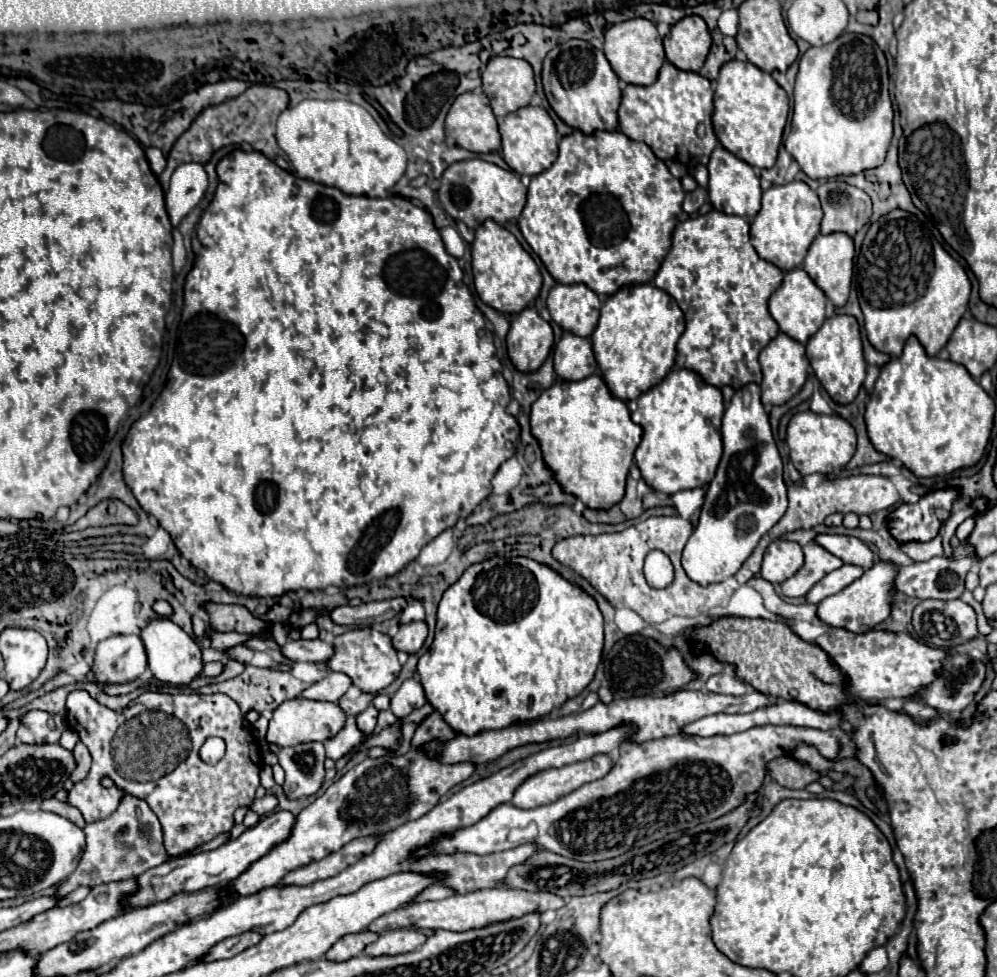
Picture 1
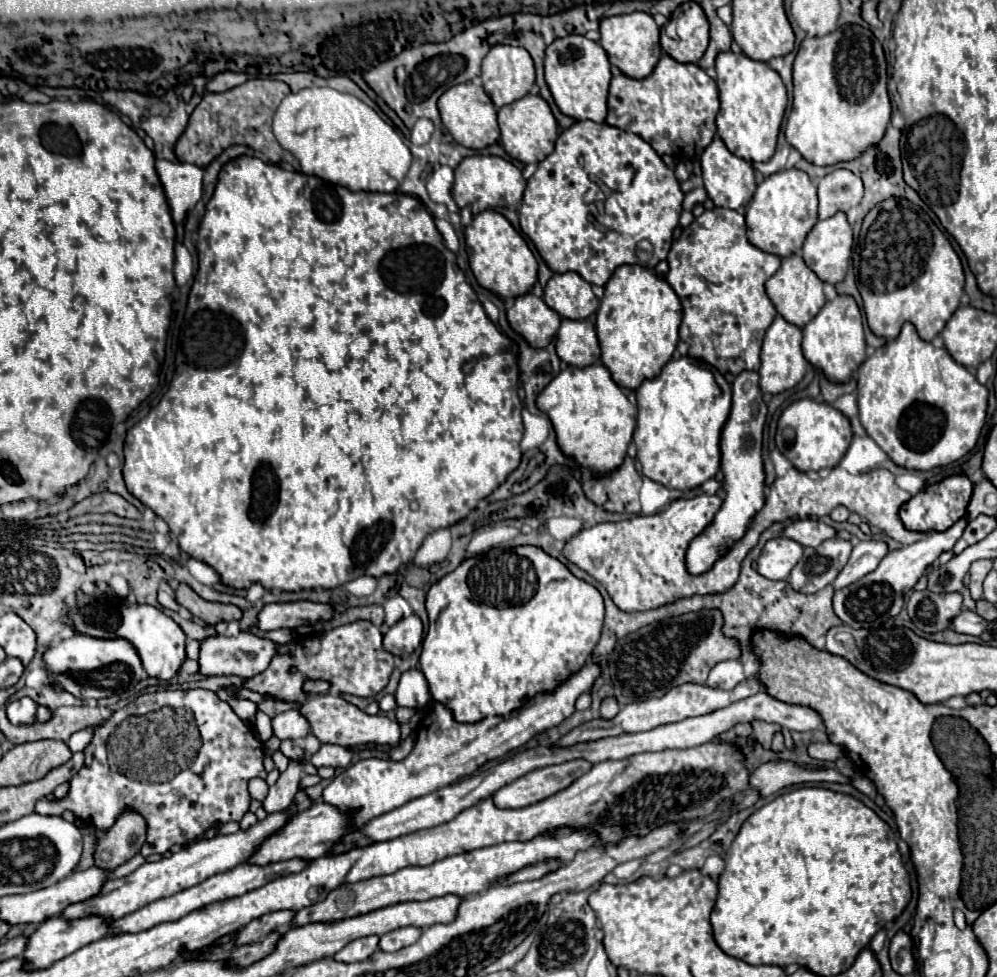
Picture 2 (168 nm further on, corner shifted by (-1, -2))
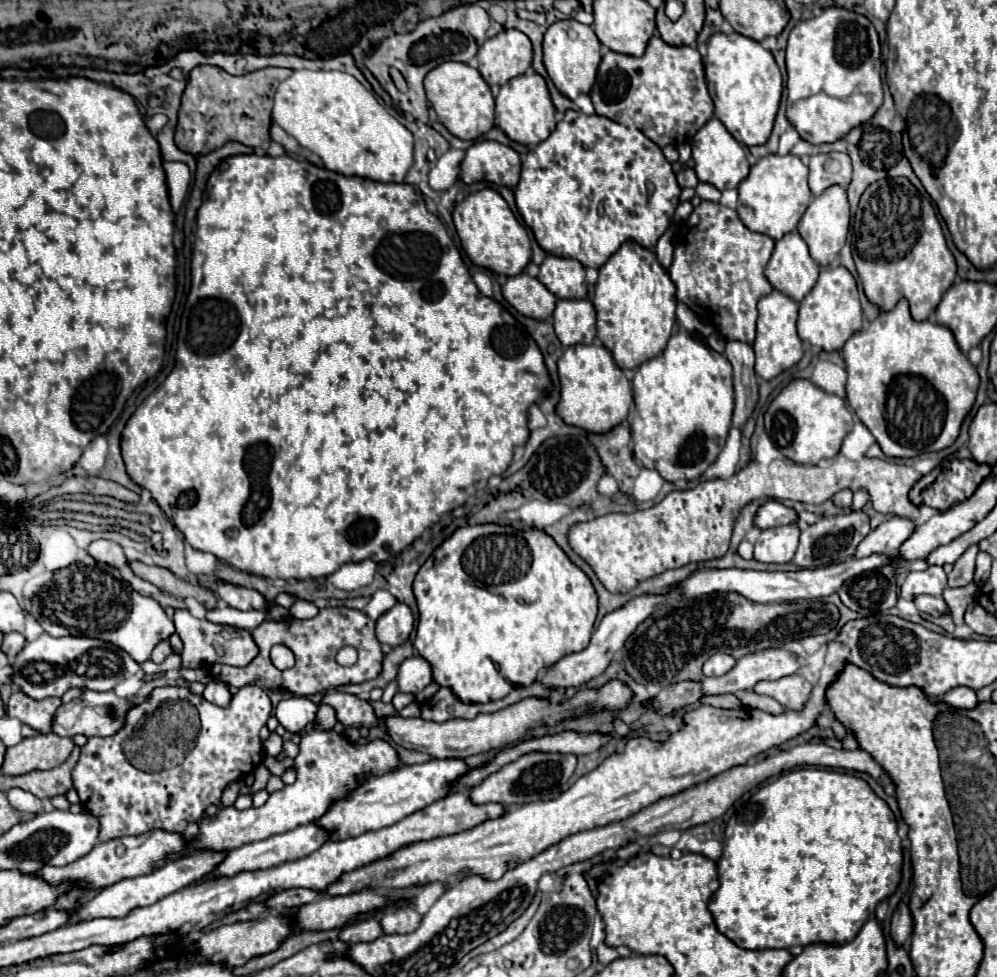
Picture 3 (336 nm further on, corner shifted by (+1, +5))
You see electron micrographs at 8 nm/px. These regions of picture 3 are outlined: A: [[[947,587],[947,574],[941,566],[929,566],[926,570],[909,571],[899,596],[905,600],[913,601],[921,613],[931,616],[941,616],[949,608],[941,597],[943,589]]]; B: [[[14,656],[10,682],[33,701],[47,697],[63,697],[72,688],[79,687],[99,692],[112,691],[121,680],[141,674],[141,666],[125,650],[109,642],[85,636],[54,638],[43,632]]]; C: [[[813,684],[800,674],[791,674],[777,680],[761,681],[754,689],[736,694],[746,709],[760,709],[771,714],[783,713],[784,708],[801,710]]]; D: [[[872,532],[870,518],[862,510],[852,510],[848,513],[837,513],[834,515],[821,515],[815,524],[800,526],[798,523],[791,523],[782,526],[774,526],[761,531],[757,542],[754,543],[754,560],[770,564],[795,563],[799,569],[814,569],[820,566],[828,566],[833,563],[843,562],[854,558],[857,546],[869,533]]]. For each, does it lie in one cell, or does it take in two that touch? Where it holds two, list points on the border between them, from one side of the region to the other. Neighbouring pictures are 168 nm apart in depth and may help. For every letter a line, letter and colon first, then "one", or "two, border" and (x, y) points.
A: two, border (940, 597), (923, 593), (914, 596), (912, 600)
B: one
C: two, border (753, 690), (772, 697), (784, 707)
D: two, border (801, 526), (798, 544), (792, 561)

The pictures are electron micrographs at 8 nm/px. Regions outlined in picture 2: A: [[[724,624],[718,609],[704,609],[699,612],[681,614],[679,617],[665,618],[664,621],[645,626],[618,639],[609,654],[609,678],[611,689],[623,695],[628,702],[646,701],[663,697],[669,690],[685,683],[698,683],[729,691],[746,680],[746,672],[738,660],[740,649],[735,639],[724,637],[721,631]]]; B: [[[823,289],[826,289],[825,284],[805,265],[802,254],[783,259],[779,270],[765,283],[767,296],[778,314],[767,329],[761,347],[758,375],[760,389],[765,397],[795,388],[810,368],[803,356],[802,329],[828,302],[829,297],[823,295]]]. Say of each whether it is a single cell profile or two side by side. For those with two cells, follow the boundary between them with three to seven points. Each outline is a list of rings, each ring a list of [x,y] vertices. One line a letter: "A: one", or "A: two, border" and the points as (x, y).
A: two, border (737, 660), (730, 658), (718, 662), (708, 672), (704, 680), (705, 682)
B: two, border (778, 314), (790, 322), (801, 329)

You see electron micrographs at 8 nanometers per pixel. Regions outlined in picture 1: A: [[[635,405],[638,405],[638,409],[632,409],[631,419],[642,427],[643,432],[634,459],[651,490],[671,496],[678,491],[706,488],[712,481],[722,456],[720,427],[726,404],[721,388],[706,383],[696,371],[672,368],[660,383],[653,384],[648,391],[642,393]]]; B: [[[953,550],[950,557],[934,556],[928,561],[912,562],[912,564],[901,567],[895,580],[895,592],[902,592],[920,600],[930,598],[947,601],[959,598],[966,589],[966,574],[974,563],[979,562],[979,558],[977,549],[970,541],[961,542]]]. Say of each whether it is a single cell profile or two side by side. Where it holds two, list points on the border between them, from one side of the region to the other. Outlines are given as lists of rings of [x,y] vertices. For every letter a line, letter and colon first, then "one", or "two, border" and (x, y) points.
A: one
B: one

